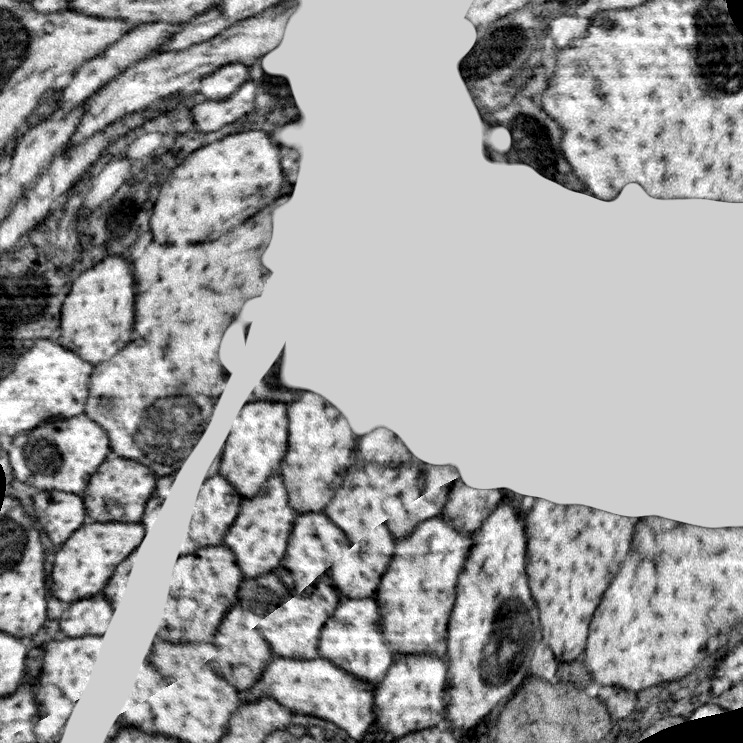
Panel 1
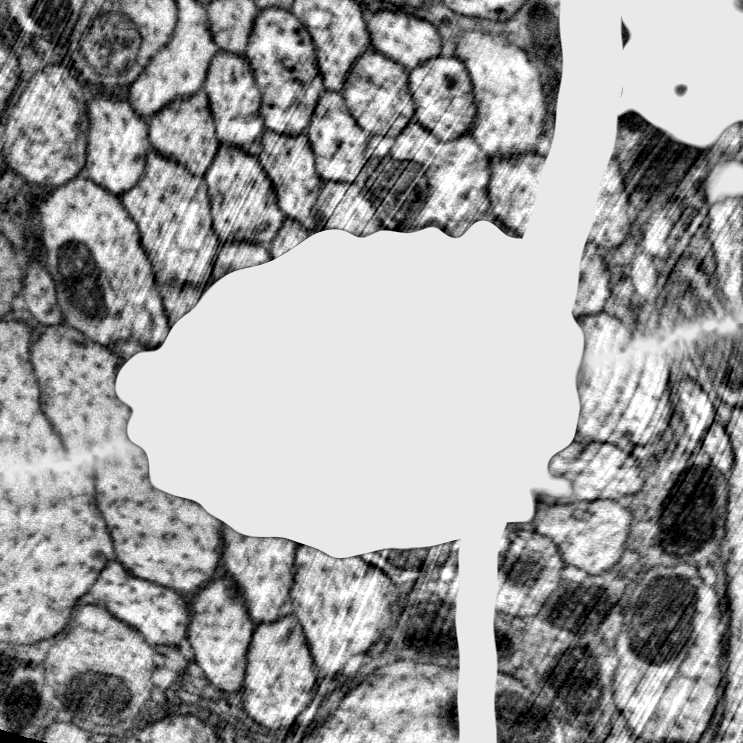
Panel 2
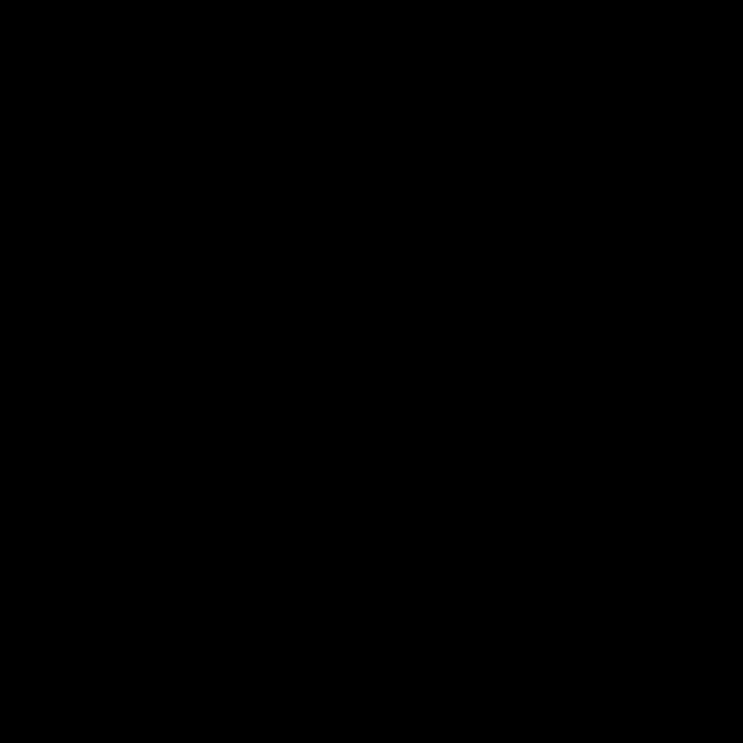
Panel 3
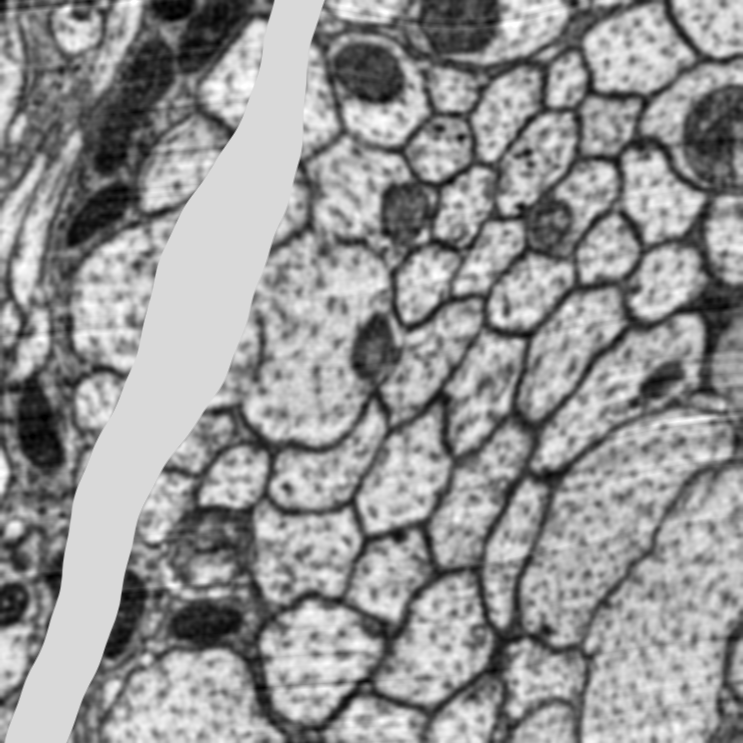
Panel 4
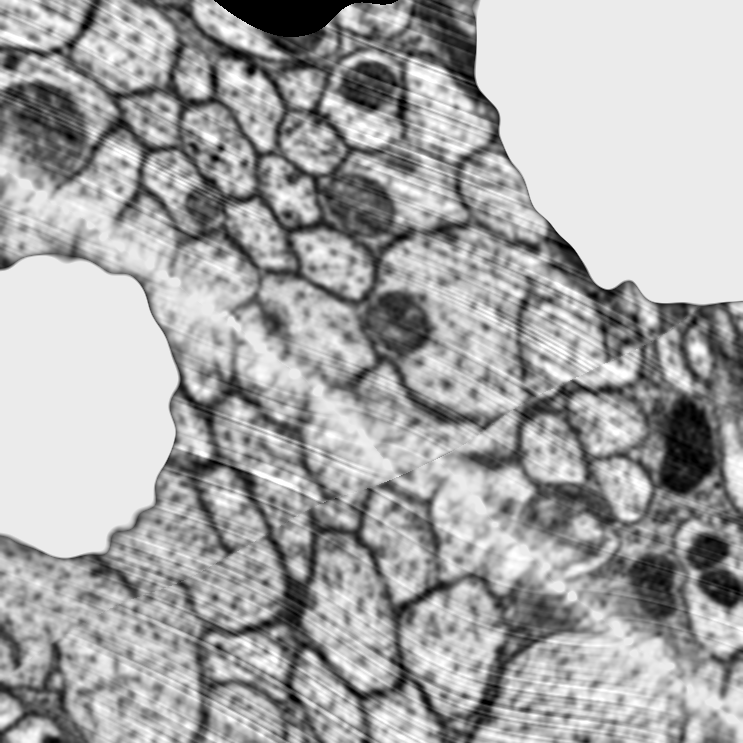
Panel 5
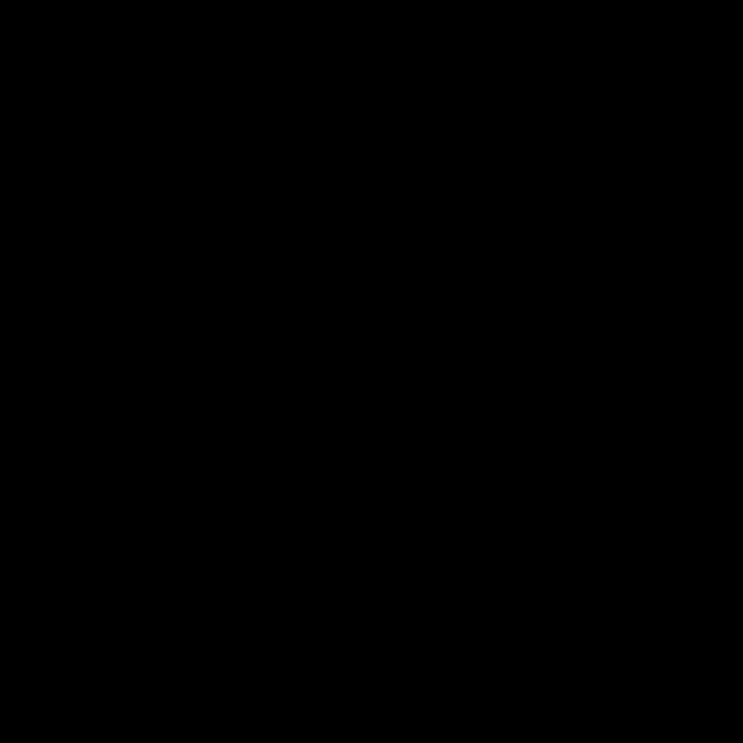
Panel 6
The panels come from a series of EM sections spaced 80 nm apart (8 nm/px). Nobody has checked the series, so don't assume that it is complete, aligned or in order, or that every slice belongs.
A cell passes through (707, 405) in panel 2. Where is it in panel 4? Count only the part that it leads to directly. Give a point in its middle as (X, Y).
(29, 355)

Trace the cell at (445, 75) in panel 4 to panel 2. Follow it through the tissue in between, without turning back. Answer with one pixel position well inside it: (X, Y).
(405, 41)

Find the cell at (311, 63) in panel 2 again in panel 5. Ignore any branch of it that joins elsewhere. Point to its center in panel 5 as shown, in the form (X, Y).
(211, 138)

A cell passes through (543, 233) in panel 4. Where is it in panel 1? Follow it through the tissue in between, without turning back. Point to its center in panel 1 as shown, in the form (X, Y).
(288, 625)

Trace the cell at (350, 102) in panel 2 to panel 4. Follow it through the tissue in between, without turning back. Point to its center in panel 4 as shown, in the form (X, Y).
(443, 149)

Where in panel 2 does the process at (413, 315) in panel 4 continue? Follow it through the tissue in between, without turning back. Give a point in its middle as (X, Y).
(350, 224)

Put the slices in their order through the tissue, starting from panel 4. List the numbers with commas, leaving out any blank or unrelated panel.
4, 5, 1, 2

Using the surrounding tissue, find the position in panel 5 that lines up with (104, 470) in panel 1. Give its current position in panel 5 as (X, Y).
(333, 131)

